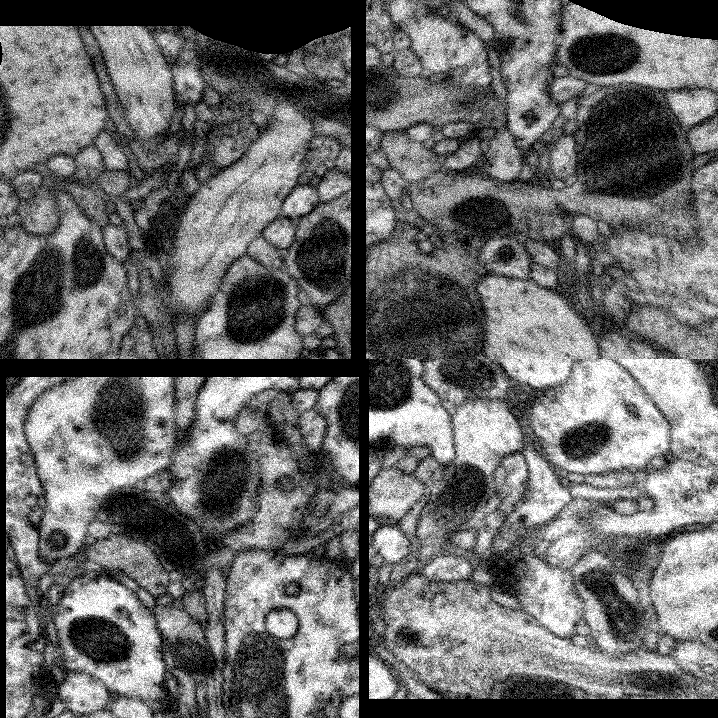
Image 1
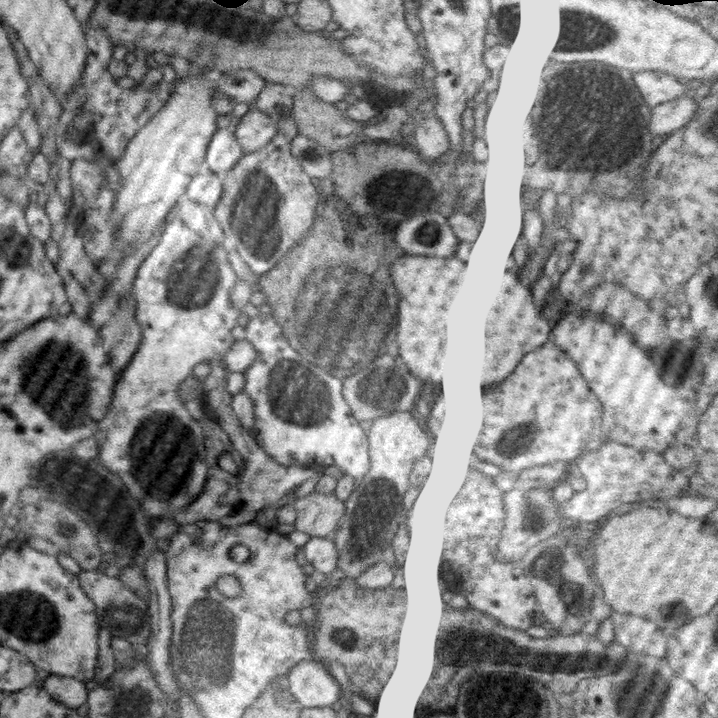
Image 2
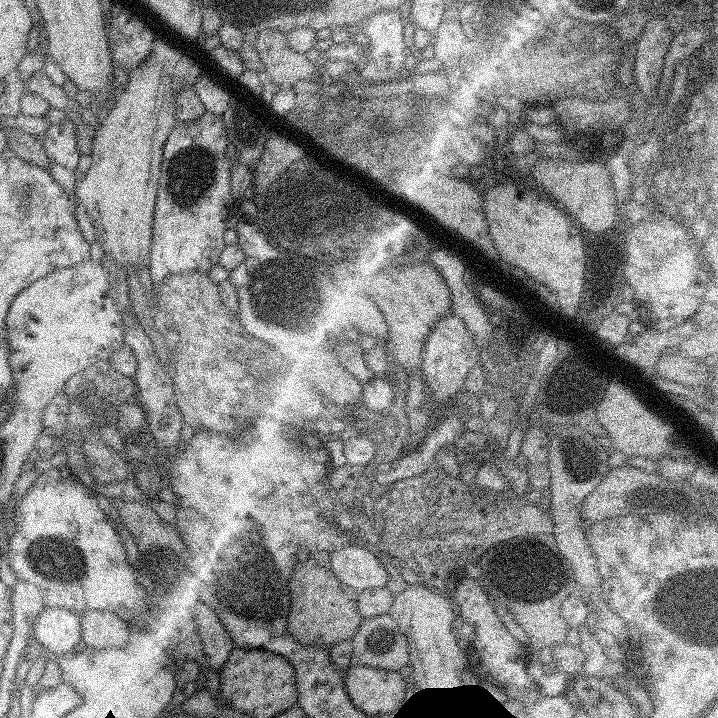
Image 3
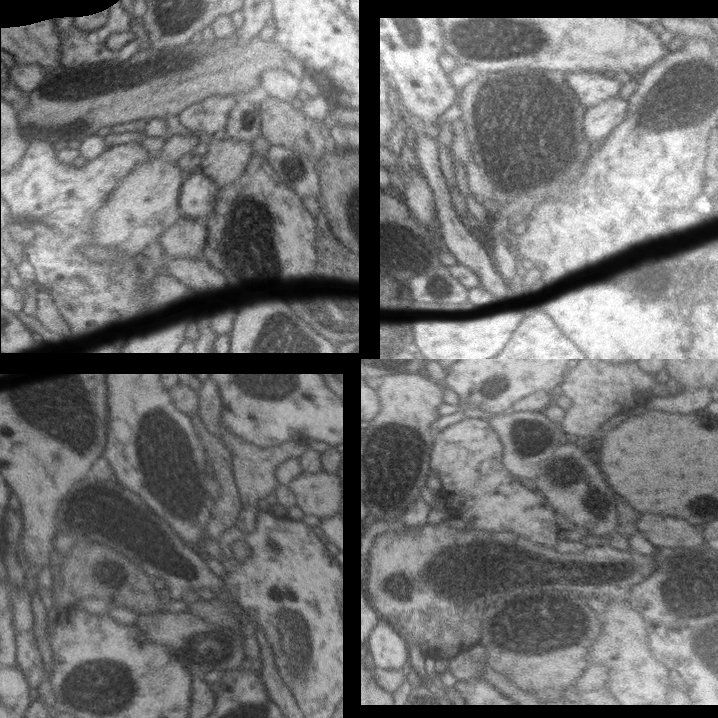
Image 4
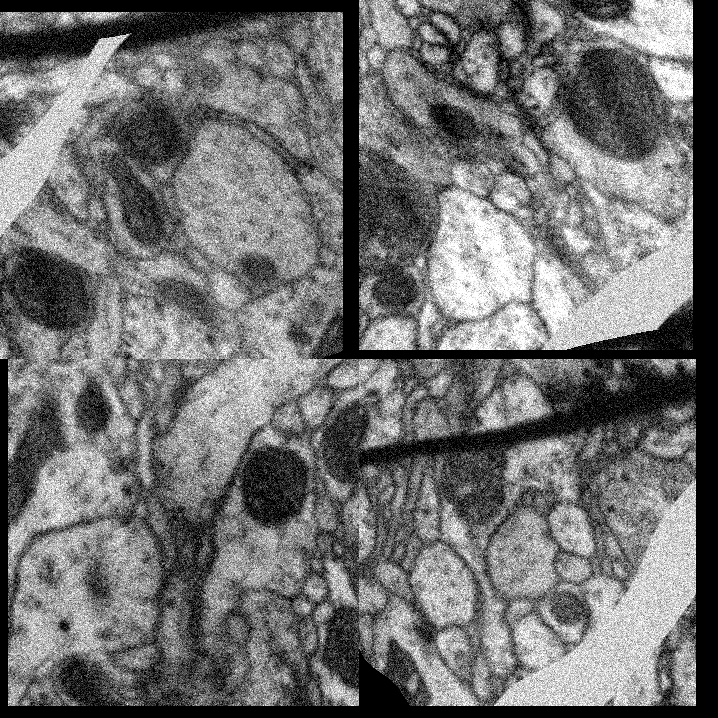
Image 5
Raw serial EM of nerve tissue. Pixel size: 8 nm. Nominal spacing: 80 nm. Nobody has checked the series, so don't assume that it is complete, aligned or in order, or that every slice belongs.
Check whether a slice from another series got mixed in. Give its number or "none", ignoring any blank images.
none

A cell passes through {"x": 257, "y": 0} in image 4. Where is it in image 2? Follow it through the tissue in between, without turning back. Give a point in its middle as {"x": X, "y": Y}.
{"x": 313, "y": 13}

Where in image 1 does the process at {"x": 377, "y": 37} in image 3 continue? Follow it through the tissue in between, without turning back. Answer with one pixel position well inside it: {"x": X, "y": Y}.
{"x": 502, "y": 162}

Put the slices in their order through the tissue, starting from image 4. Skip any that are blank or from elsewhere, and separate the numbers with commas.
4, 2, 1, 5, 3

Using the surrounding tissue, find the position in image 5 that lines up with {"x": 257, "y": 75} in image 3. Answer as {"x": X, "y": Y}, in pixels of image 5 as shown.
{"x": 364, "y": 12}

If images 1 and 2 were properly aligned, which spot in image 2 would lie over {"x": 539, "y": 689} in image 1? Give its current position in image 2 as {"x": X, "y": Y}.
{"x": 502, "y": 686}

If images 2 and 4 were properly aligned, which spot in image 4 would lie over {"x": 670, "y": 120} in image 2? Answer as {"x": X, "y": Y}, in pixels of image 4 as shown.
{"x": 613, "y": 113}

